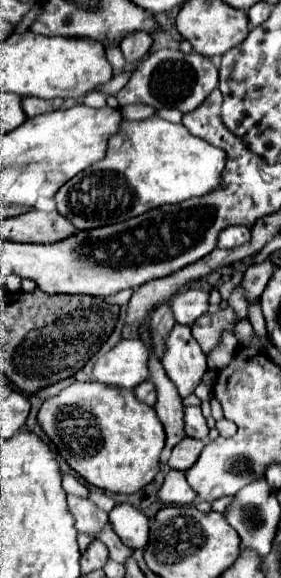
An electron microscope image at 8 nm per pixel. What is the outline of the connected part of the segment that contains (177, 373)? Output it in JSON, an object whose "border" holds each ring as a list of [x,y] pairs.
{"border":[[[174,325],[172,333],[166,339],[166,355],[162,359],[162,365],[182,399],[184,395],[194,393],[196,385],[204,377],[204,371],[208,369],[208,363],[188,325]]]}

